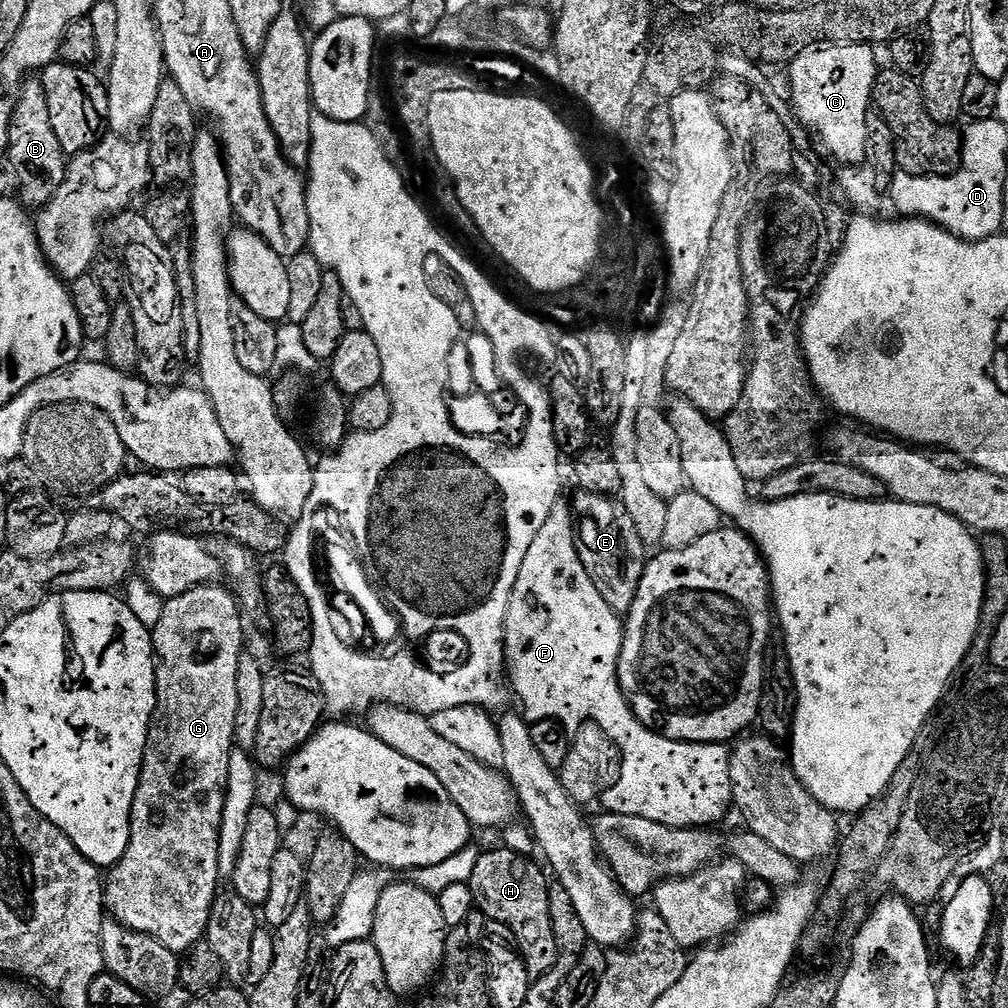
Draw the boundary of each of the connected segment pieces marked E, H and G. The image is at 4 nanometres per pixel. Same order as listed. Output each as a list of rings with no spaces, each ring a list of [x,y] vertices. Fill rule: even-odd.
[[[580,490],[577,493],[576,497],[571,497],[570,503],[578,537],[576,549],[582,558],[582,566],[586,566],[590,582],[594,582],[598,594],[606,598],[610,610],[617,614],[627,614],[630,606],[634,606],[638,584],[642,582],[646,545],[642,538],[638,538],[638,530],[634,530],[634,518],[626,514],[626,506],[619,499],[599,492]]]
[[[505,846],[492,848],[489,852],[481,851],[474,865],[474,874],[470,874],[468,885],[476,899],[476,908],[483,912],[488,920],[502,922],[514,934],[516,944],[520,948],[522,958],[526,962],[526,970],[532,981],[542,978],[550,966],[558,958],[558,942],[554,942],[554,922],[550,922],[550,898],[548,897],[549,877],[545,869],[535,864],[535,859],[516,853]]]
[[[219,583],[201,584],[199,588],[190,590],[181,596],[171,597],[160,612],[158,622],[151,629],[152,650],[156,657],[156,709],[148,727],[148,741],[144,751],[144,761],[140,767],[138,790],[134,794],[132,807],[132,825],[130,826],[130,842],[126,846],[126,854],[122,854],[119,864],[107,873],[104,886],[104,902],[111,919],[130,930],[138,930],[142,934],[160,940],[162,946],[177,954],[187,954],[191,948],[205,939],[212,913],[212,903],[216,901],[218,889],[222,883],[218,858],[220,857],[220,823],[222,822],[222,806],[226,794],[226,778],[230,770],[230,754],[236,744],[236,719],[238,718],[238,674],[240,658],[245,655],[244,620],[237,597],[231,591],[219,588]]]

